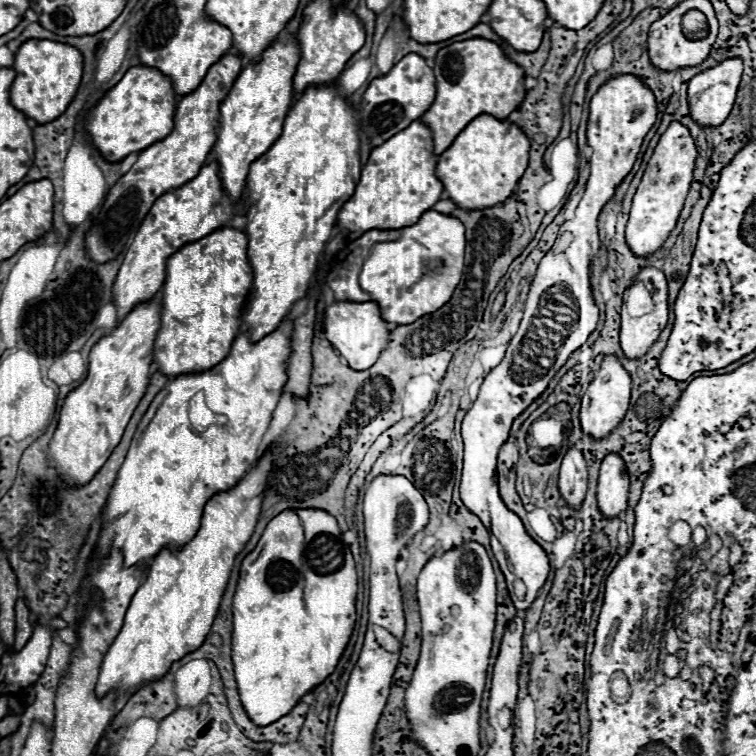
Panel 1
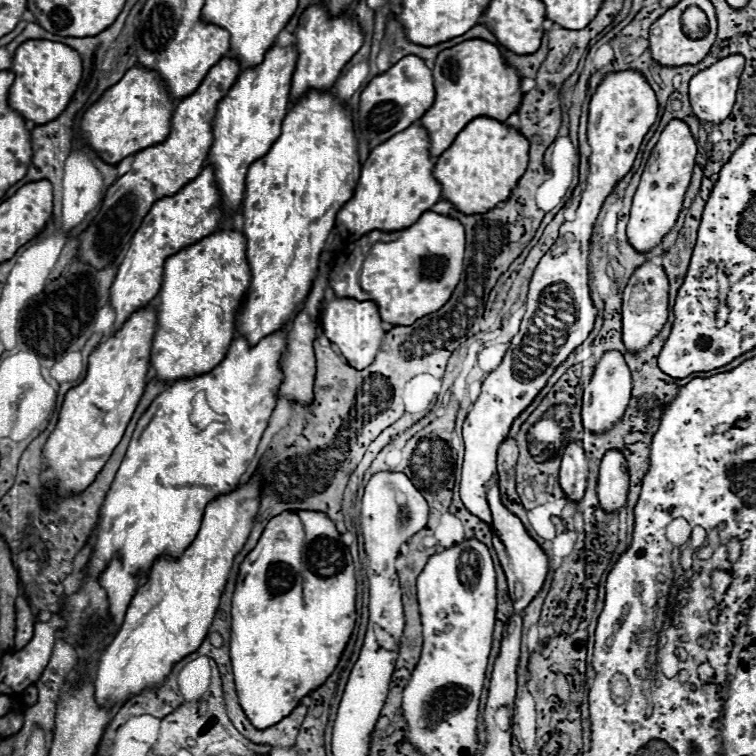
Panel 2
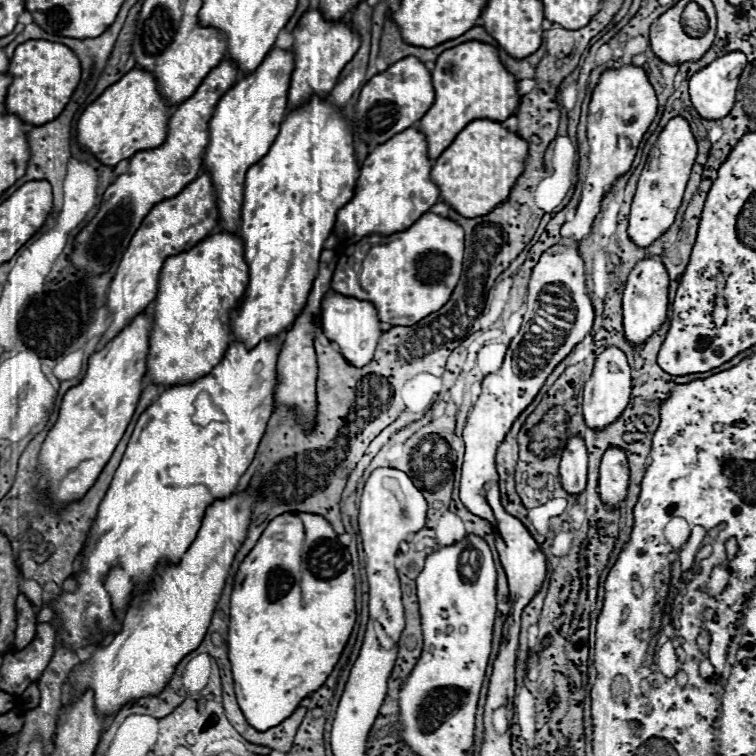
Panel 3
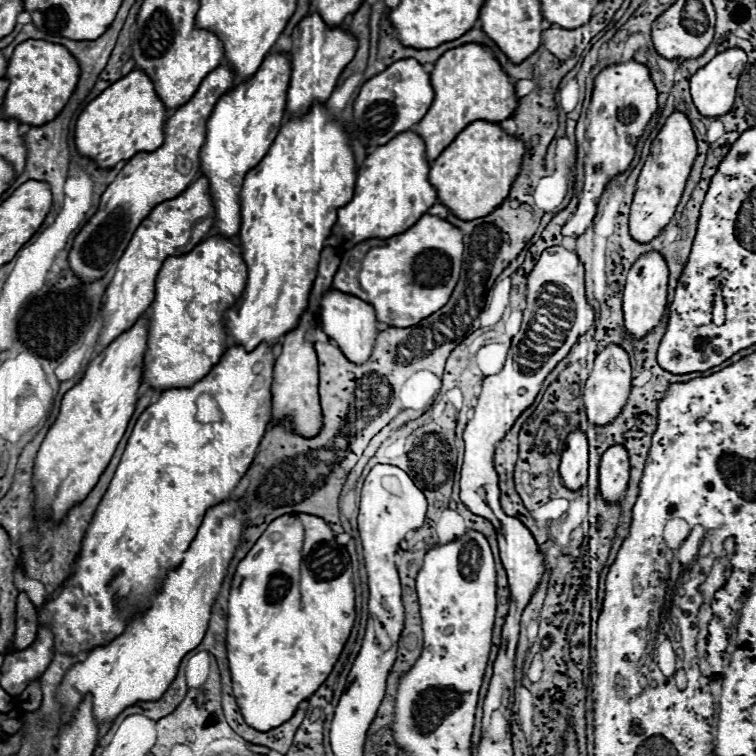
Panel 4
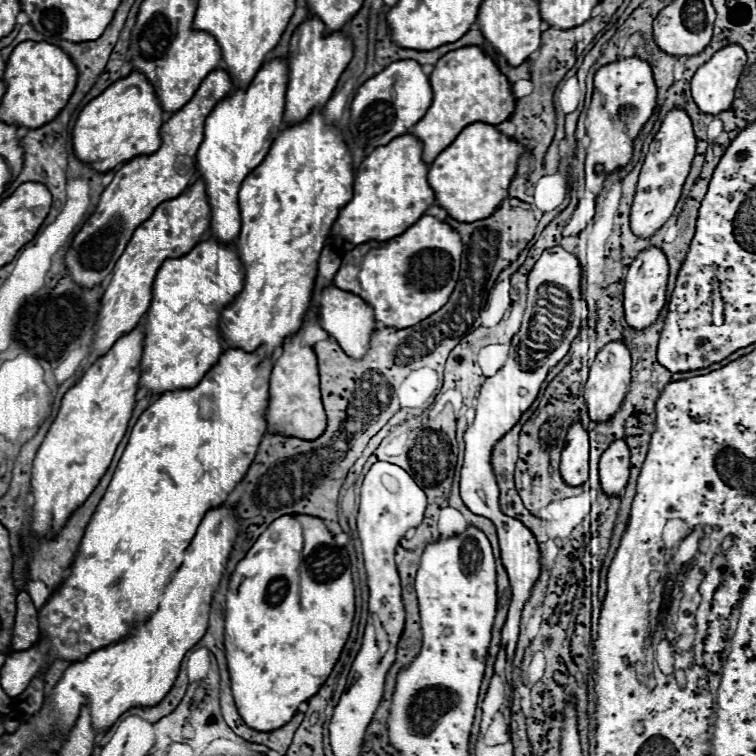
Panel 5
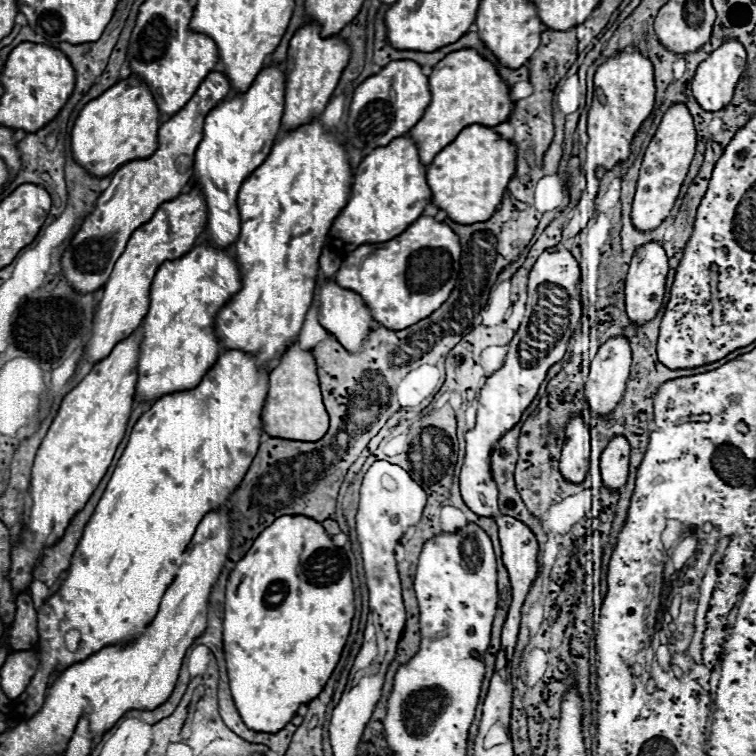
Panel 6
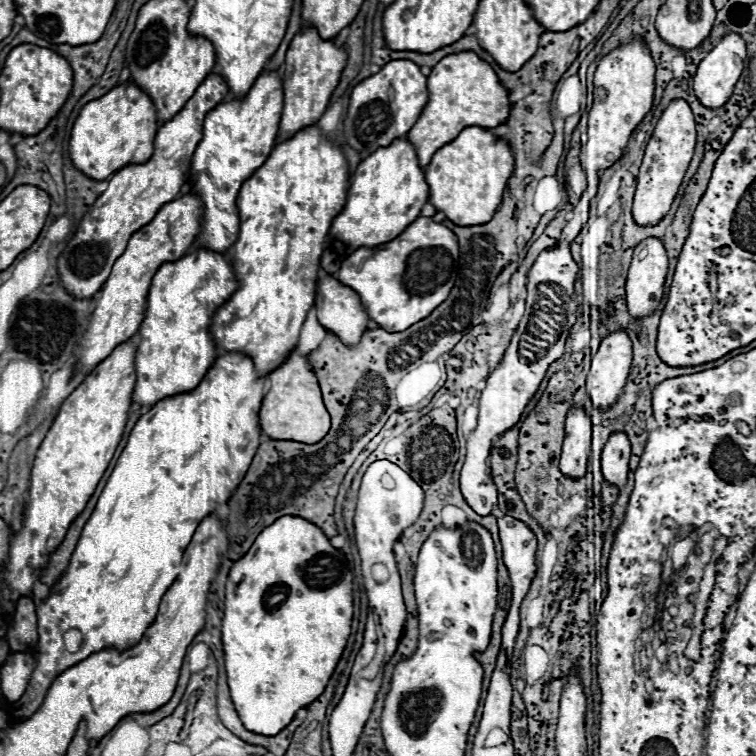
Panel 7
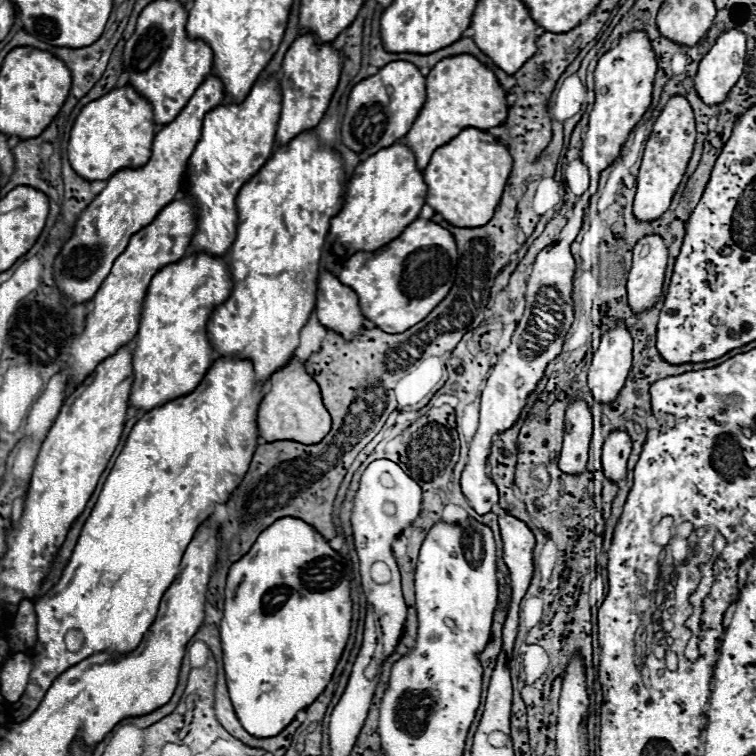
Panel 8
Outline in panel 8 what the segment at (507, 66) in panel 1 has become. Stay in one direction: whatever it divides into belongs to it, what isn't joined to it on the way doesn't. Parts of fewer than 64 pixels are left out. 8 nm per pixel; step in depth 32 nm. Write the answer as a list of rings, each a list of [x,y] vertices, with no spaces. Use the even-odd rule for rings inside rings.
[[[458,54],[440,60],[426,76],[426,92],[428,96],[424,108],[420,110],[408,134],[402,138],[402,142],[412,148],[420,170],[428,166],[436,148],[448,144],[464,128],[496,128],[508,116],[506,92],[498,84],[494,72],[472,54]]]

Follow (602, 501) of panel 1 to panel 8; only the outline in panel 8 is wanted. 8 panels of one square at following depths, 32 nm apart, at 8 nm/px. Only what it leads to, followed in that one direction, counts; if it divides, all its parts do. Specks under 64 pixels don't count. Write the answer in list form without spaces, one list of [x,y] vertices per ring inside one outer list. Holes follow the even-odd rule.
[[[614,430],[608,434],[602,448],[602,470],[608,480],[620,482],[626,478],[630,448],[632,448],[632,442],[626,430]]]

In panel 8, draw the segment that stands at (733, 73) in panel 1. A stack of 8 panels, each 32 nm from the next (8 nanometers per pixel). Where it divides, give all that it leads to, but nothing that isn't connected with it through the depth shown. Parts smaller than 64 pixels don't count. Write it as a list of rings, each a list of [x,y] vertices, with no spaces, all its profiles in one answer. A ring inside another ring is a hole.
[[[728,30],[728,32],[720,34],[720,38],[712,46],[712,50],[702,58],[702,62],[698,66],[698,74],[694,78],[694,88],[696,88],[696,94],[702,98],[702,102],[708,106],[722,104],[726,100],[728,92],[732,90],[732,86],[742,76],[744,64],[746,64],[746,36],[738,30]]]

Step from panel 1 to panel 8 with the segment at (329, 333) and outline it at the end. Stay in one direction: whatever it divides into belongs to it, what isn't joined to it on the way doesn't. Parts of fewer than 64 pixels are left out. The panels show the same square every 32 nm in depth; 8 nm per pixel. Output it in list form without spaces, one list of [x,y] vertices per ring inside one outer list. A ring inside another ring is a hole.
[[[326,270],[318,278],[316,314],[326,328],[342,334],[348,342],[358,338],[360,330],[364,330],[366,316],[358,306],[358,296]]]

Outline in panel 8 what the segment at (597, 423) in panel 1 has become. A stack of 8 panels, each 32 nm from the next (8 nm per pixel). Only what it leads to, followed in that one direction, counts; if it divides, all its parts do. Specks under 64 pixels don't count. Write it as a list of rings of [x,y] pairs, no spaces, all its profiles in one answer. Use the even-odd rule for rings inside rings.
[[[624,324],[602,336],[600,348],[592,356],[588,372],[588,388],[594,402],[610,404],[620,394],[632,364],[632,338]]]

